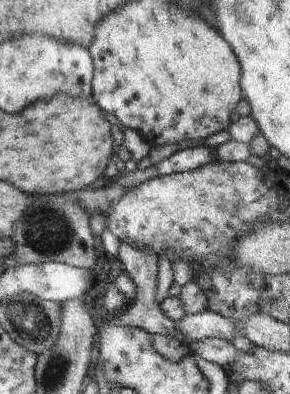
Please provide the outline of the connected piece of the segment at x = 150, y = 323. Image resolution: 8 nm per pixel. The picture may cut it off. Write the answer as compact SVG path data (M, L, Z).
M123 243L119 245L119 253L115 256L117 259L121 260L122 269L125 274L127 274L135 284L135 301L128 307L127 311L122 315L112 315L110 321L114 322L116 325L127 325L127 327L137 327L142 331L149 334L159 334L165 335L166 337L171 337L177 339L179 342L185 342L188 345L195 343L195 341L188 341L179 333L177 329L177 324L175 321L169 319L161 311L160 304L158 303L157 296L157 277L158 277L158 254L157 251L149 249L149 247L141 247L141 249L132 249L129 243Z

